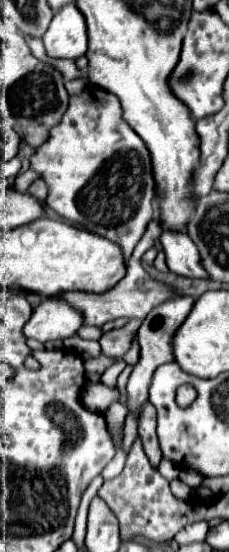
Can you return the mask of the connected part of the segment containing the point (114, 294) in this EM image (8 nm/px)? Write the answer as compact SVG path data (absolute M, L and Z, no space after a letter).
M157 218L147 226L141 242L135 246L133 254L131 254L131 260L129 260L129 268L127 268L127 274L125 278L113 286L109 292L101 292L101 294L93 294L93 292L61 292L61 296L57 298L63 298L67 304L73 304L73 308L77 308L83 316L85 316L85 324L83 326L103 326L105 322L109 320L117 320L121 316L125 318L139 318L143 320L155 306L159 306L163 300L169 300L171 296L175 296L169 286L161 284L161 282L155 282L141 266L141 248L153 248L155 240L161 236L161 226L157 222Z

